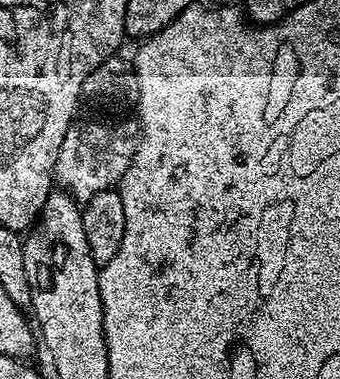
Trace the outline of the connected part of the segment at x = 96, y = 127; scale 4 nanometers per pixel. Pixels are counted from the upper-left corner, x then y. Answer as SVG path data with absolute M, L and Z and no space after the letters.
M93 120L86 124L74 122L67 130L67 138L63 138L63 146L59 146L59 158L53 171L56 183L78 202L95 198L95 194L120 185L136 149L134 129L132 132L129 128L112 128L109 124L96 124Z

